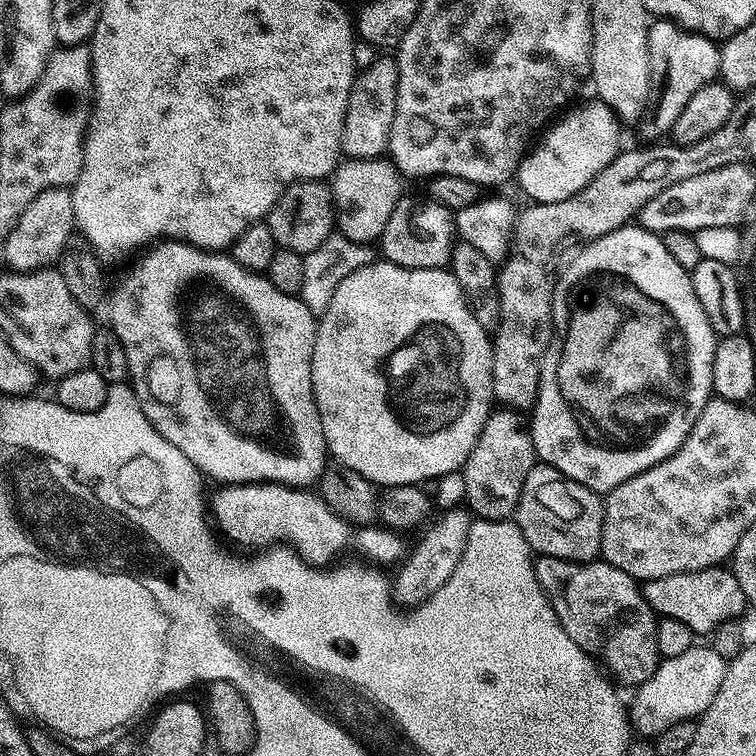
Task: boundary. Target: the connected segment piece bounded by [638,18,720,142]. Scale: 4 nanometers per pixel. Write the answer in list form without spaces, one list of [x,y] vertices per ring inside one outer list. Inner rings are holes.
[[[653,19],[648,25],[648,49],[650,50],[650,86],[652,91],[648,97],[647,109],[639,121],[641,141],[656,142],[671,133],[674,122],[678,122],[678,114],[686,110],[686,102],[702,90],[702,86],[713,83],[720,75],[720,48],[717,41],[709,40],[698,32],[689,32],[681,28],[673,20]]]

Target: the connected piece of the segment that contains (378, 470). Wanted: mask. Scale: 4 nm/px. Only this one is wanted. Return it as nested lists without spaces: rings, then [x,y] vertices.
[[[373,262],[362,266],[358,270],[354,270],[354,274],[350,274],[350,278],[342,278],[338,290],[334,290],[334,298],[330,298],[330,302],[326,306],[326,310],[319,317],[316,326],[316,341],[314,342],[314,354],[312,355],[312,393],[316,399],[316,409],[320,415],[322,422],[322,434],[328,443],[328,451],[333,457],[336,456],[343,467],[354,470],[358,474],[362,474],[368,480],[371,480],[376,486],[391,486],[394,484],[414,484],[419,485],[421,480],[442,477],[448,472],[455,472],[463,469],[466,458],[470,454],[470,450],[474,446],[474,442],[478,442],[482,426],[488,421],[490,413],[494,408],[494,397],[492,395],[492,340],[490,339],[489,329],[481,324],[476,315],[473,314],[469,301],[466,299],[464,291],[458,286],[458,282],[453,278],[451,271],[444,268],[403,268],[397,264],[387,262]]]

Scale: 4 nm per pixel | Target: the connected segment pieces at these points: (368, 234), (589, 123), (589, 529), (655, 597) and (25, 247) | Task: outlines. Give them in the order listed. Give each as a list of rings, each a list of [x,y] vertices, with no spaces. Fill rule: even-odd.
[[[379,156],[341,159],[330,177],[332,202],[336,210],[335,227],[339,235],[363,244],[379,241],[386,230],[386,222],[390,222],[390,214],[394,214],[394,206],[398,206],[402,198],[400,183],[402,177],[391,159]]]
[[[584,104],[577,112],[570,113],[565,120],[559,120],[547,129],[549,132],[544,140],[544,148],[533,147],[516,169],[515,183],[520,183],[520,188],[529,196],[529,201],[538,204],[562,202],[562,198],[578,194],[578,190],[587,186],[622,148],[621,121],[605,104]]]
[[[537,462],[532,465],[518,498],[514,522],[522,530],[533,553],[559,560],[591,562],[600,556],[604,506],[601,497],[586,486],[566,478],[557,468]]]
[[[727,567],[703,568],[697,572],[670,574],[657,580],[649,580],[642,588],[644,597],[657,617],[669,616],[686,622],[694,634],[711,634],[727,620],[736,620],[746,609],[744,591],[738,586],[738,578]]]
[[[47,188],[26,206],[26,210],[16,219],[14,230],[2,241],[4,260],[13,272],[39,272],[41,268],[55,265],[60,259],[66,242],[74,234],[74,202],[72,193],[66,188]]]

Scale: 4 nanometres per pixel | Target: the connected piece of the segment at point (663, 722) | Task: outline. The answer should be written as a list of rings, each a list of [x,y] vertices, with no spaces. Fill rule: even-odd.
[[[693,646],[678,658],[661,659],[660,665],[645,684],[635,689],[636,697],[630,700],[630,724],[641,737],[655,738],[670,726],[687,720],[695,721],[714,702],[722,680],[726,677],[729,661],[722,658],[710,646]]]

